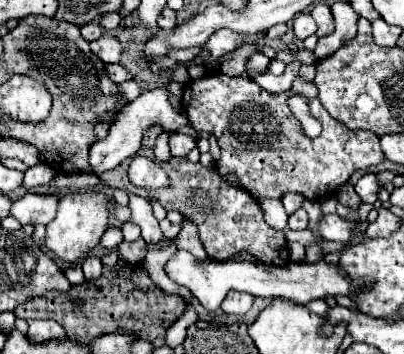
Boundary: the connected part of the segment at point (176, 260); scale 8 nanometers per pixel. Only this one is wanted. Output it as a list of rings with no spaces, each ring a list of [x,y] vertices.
[[[177,250],[165,264],[165,272],[173,282],[187,286],[191,294],[197,298],[197,302],[211,314],[221,306],[229,290],[251,292],[254,297],[283,298],[293,304],[305,304],[309,300],[325,296],[351,294],[351,280],[347,280],[347,274],[337,264],[329,264],[325,260],[319,260],[315,264],[303,262],[288,263],[287,266],[269,266],[257,262],[249,252],[241,252],[225,262],[217,262],[197,260],[191,252]]]

